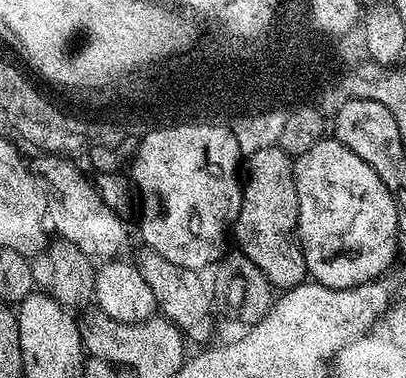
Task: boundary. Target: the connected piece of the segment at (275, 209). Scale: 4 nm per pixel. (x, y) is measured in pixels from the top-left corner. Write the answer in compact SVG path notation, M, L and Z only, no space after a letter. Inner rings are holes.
M279 146L260 149L246 160L246 179L234 225L235 247L266 276L273 289L287 290L305 283L308 267L298 247L298 190L293 157Z

